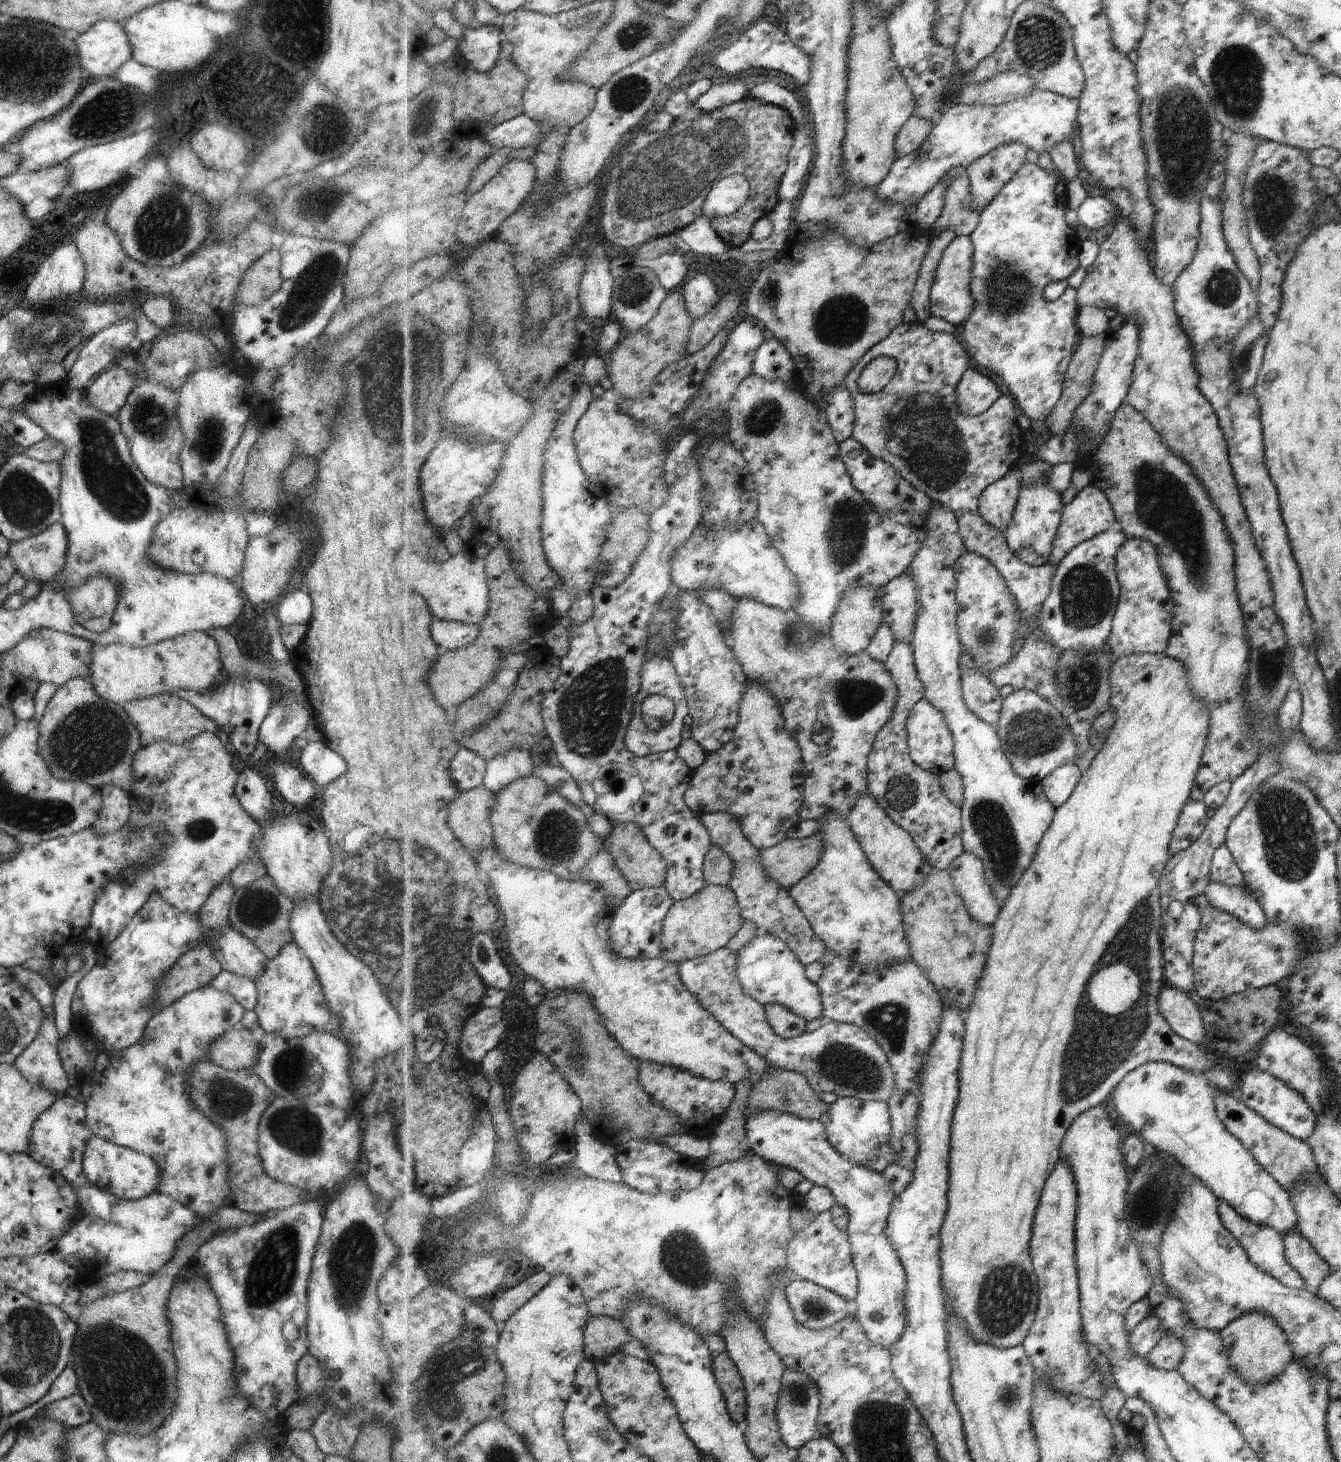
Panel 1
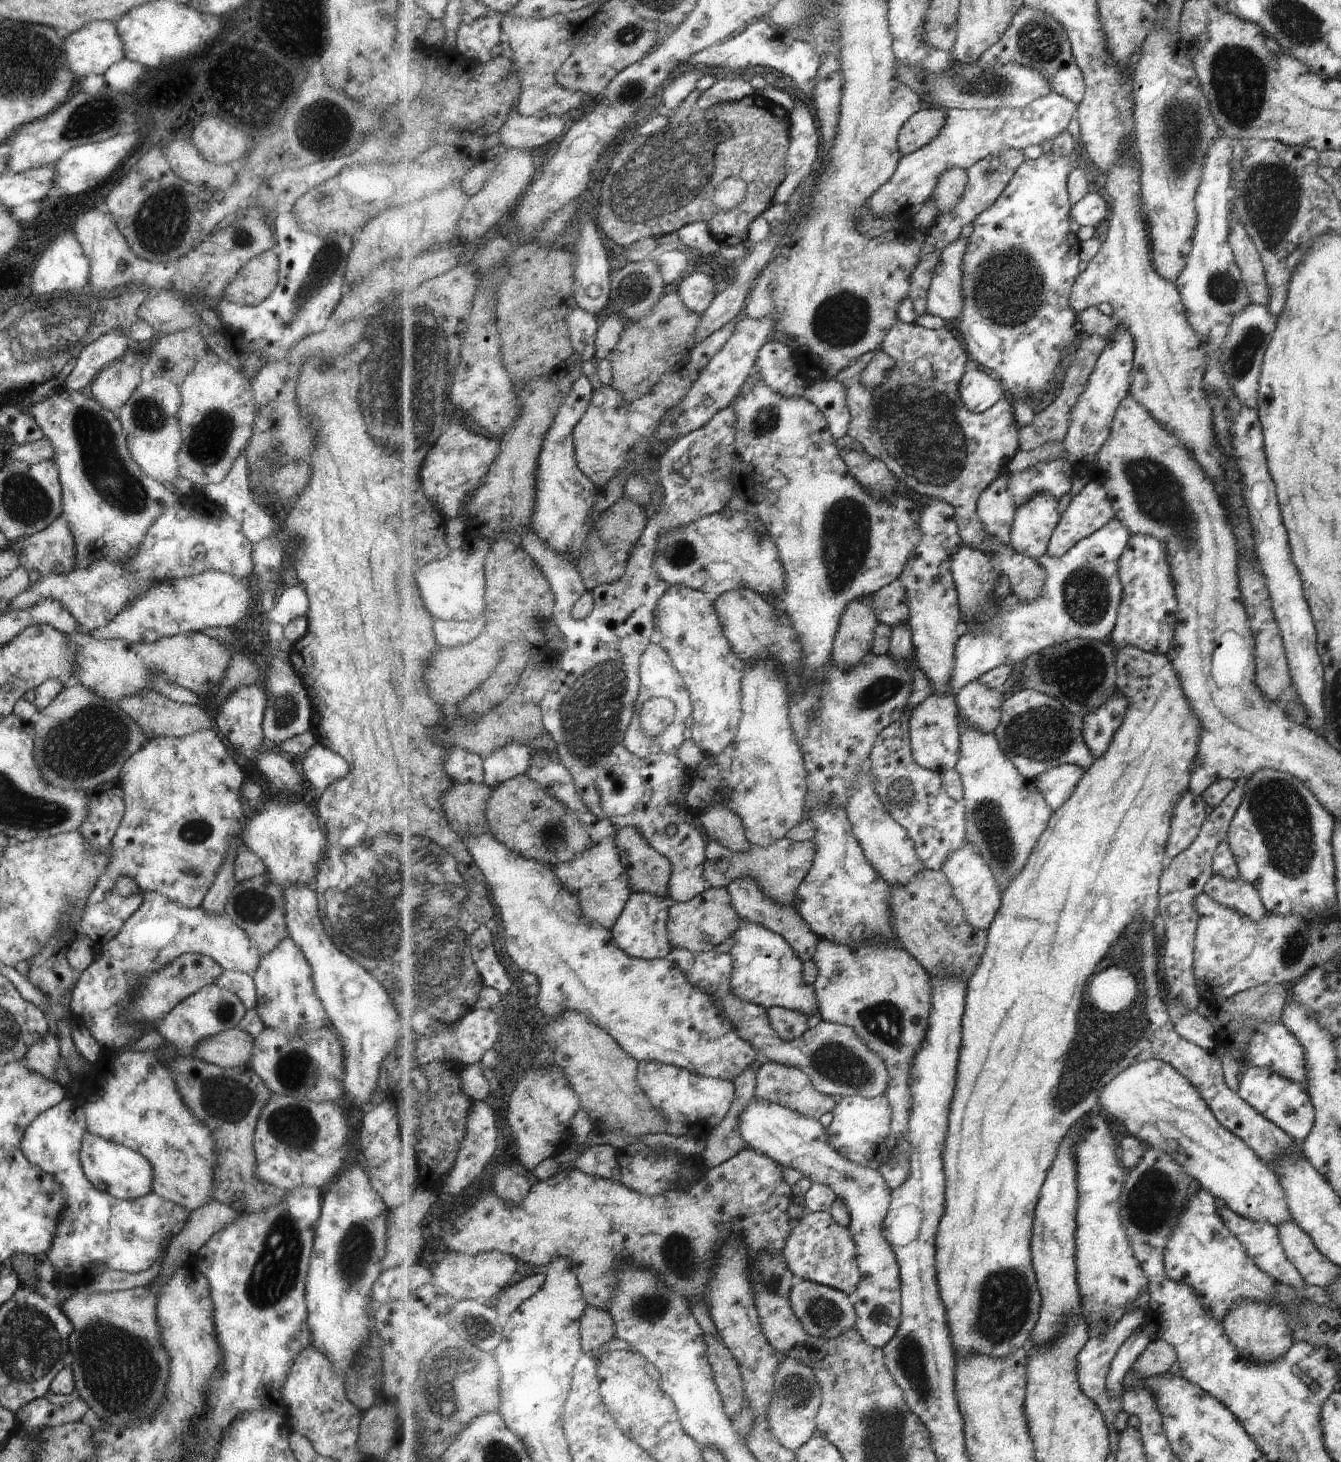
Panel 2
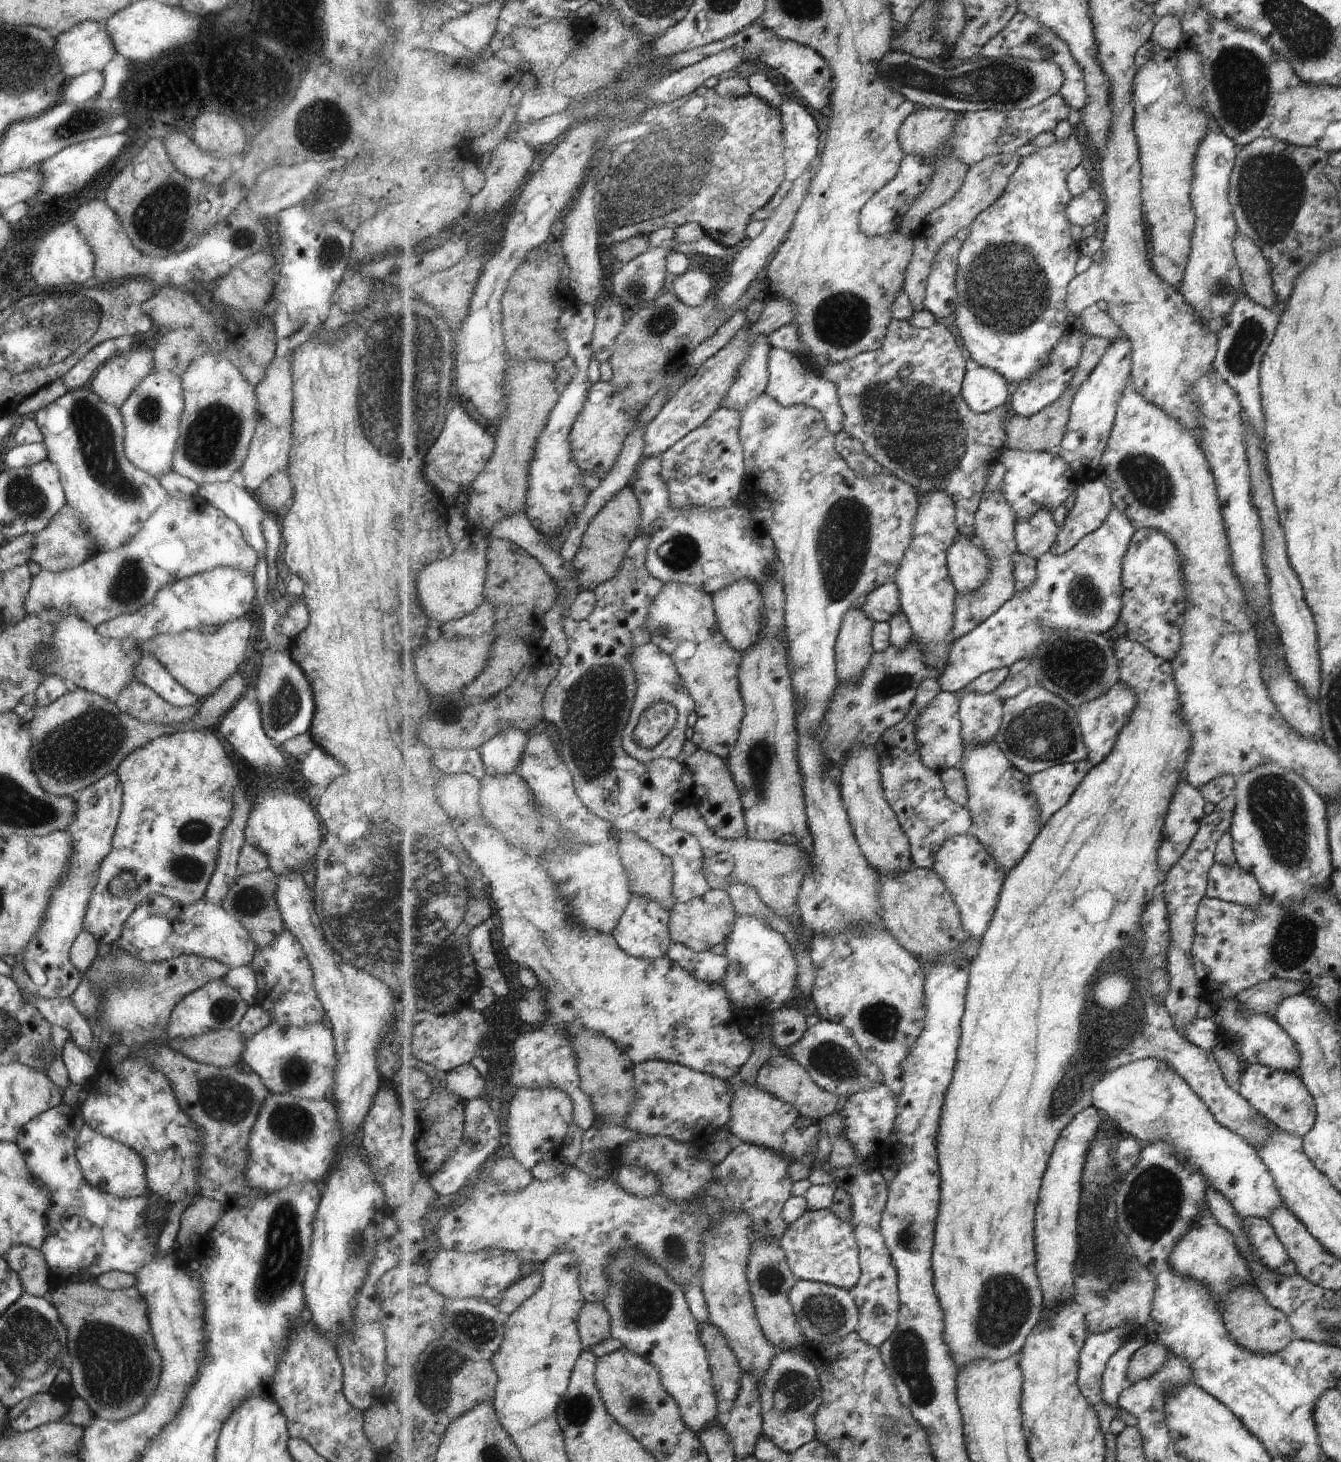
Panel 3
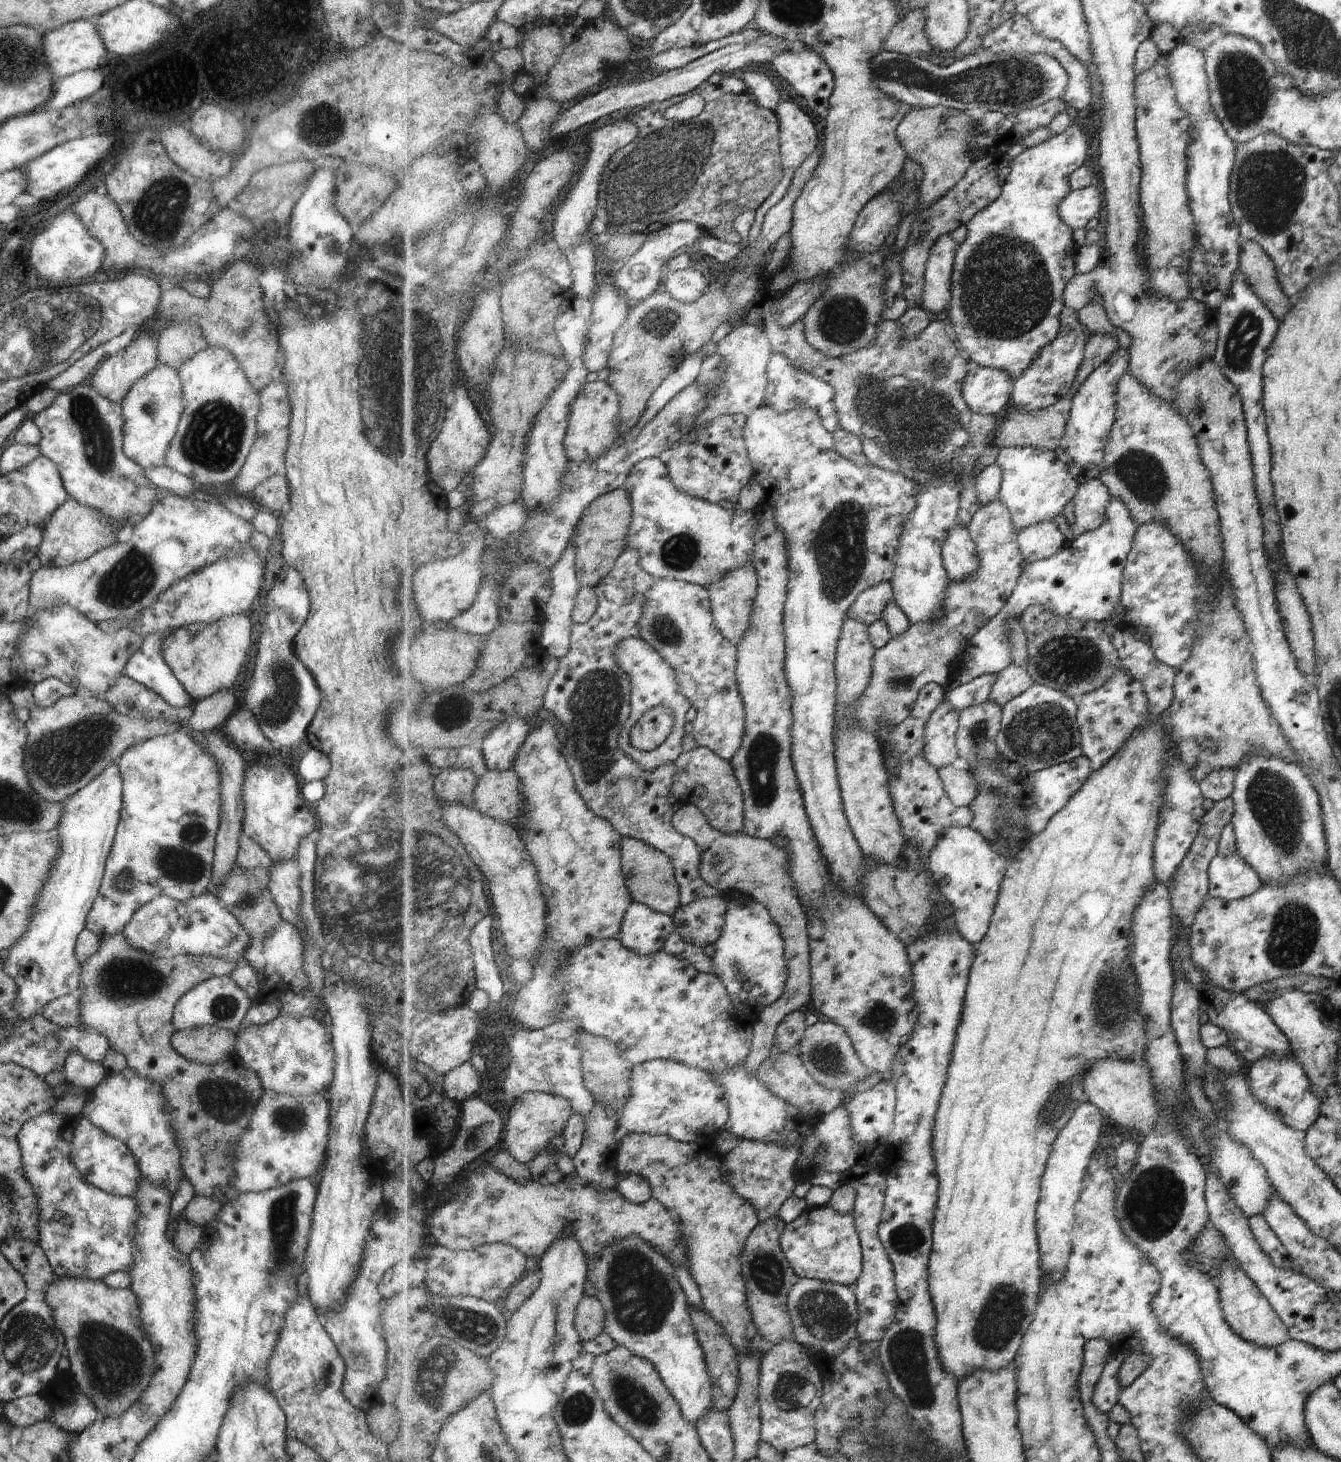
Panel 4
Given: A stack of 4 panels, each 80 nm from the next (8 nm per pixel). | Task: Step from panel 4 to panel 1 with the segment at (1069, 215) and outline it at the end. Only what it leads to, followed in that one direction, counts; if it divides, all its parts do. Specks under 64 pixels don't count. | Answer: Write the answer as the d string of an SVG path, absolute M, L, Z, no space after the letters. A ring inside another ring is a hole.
M1089 197L1077 208L1078 218L1083 227L1091 230L1101 230L1110 222L1119 219L1118 207L1110 202L1110 197Z

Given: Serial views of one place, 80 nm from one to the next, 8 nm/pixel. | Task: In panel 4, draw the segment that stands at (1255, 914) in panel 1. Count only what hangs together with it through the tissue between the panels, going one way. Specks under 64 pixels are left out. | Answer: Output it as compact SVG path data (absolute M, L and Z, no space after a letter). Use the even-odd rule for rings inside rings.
M1236 853L1213 856L1207 868L1208 890L1206 897L1221 900L1240 900L1253 894L1261 882L1257 872L1245 865Z

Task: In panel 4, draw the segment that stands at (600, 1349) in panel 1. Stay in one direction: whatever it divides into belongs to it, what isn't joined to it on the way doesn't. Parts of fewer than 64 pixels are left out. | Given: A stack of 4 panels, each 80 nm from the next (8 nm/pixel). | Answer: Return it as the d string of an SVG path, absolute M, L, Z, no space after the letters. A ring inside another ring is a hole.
M585 1296L577 1306L575 1324L582 1343L589 1342L604 1332L605 1308L601 1300L597 1297Z

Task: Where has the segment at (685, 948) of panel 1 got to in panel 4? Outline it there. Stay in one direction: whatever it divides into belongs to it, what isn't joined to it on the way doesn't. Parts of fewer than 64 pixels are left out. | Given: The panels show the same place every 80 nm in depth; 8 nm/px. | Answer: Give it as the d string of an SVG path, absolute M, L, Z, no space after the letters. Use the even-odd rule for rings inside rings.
M721 894L681 906L673 917L676 932L685 942L701 949L714 946L724 932L727 899L729 896Z

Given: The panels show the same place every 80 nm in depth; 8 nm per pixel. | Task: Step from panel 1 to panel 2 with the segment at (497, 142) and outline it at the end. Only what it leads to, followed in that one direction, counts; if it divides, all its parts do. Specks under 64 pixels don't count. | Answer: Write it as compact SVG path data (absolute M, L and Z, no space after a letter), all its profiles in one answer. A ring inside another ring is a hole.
M516 112L499 130L500 145L523 149L546 148L547 144L560 140L570 124L571 121L565 117L529 118Z

